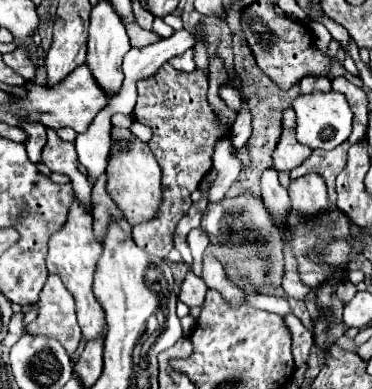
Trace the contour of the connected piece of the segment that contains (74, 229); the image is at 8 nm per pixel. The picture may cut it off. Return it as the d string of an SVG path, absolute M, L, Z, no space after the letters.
M73 200L69 206L69 216L61 230L57 230L49 240L49 254L47 254L47 270L49 274L55 272L61 276L67 290L73 294L77 304L77 320L83 332L83 340L91 340L105 332L105 312L101 312L101 304L93 296L93 276L97 270L97 260L101 256L103 246L93 236L93 216L87 212L81 200Z

